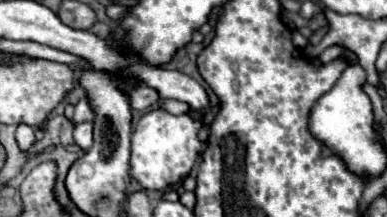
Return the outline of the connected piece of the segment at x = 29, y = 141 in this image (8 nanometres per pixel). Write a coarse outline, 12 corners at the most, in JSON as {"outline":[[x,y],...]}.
{"outline":[[27,124],[17,128],[17,142],[23,150],[35,144],[35,130]]}

